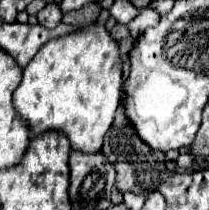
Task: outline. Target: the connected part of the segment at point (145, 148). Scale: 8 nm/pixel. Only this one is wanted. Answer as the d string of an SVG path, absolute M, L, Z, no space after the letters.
M124 104L118 106L114 124L110 126L110 132L104 136L104 146L102 152L106 152L108 160L116 168L116 188L120 192L138 192L138 194L148 194L158 188L158 184L168 176L166 168L166 156L160 150L152 150L138 134L132 122L126 116Z

